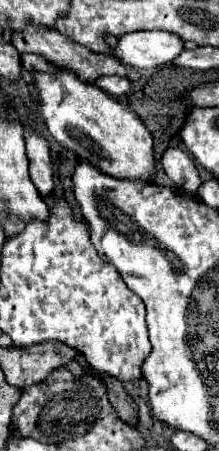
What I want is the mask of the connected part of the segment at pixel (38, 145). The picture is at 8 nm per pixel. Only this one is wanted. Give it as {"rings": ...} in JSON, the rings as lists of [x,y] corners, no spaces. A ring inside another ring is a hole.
{"rings":[[[32,132],[26,136],[26,154],[30,160],[30,178],[40,194],[52,194],[54,192],[53,181],[53,155],[49,144],[38,132]]]}

